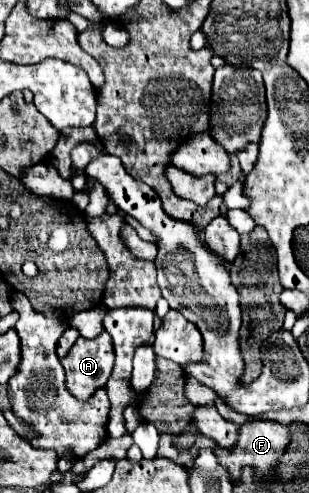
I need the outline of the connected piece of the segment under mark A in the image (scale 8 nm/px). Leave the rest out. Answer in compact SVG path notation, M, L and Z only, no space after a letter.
M103 332L97 338L79 338L61 360L67 372L67 390L79 398L89 400L97 388L103 388L113 368L111 336Z

